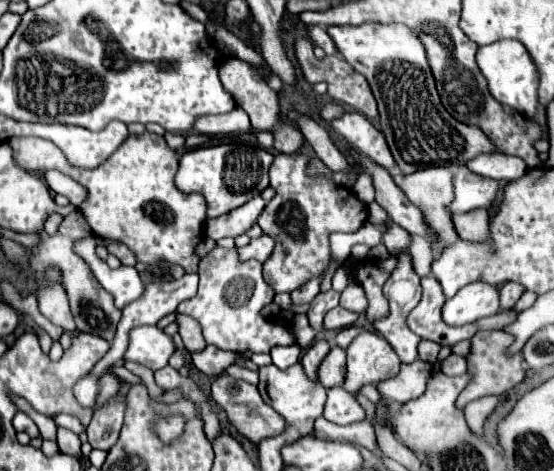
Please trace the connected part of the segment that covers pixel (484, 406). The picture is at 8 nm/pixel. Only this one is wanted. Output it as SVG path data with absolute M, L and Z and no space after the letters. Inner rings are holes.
M496 396L480 398L478 404L466 404L466 408L464 408L464 418L466 418L466 422L468 422L468 428L470 428L474 434L480 434L480 432L482 432L484 420L488 418L488 414L494 410L496 404L498 404L498 398L496 398Z

